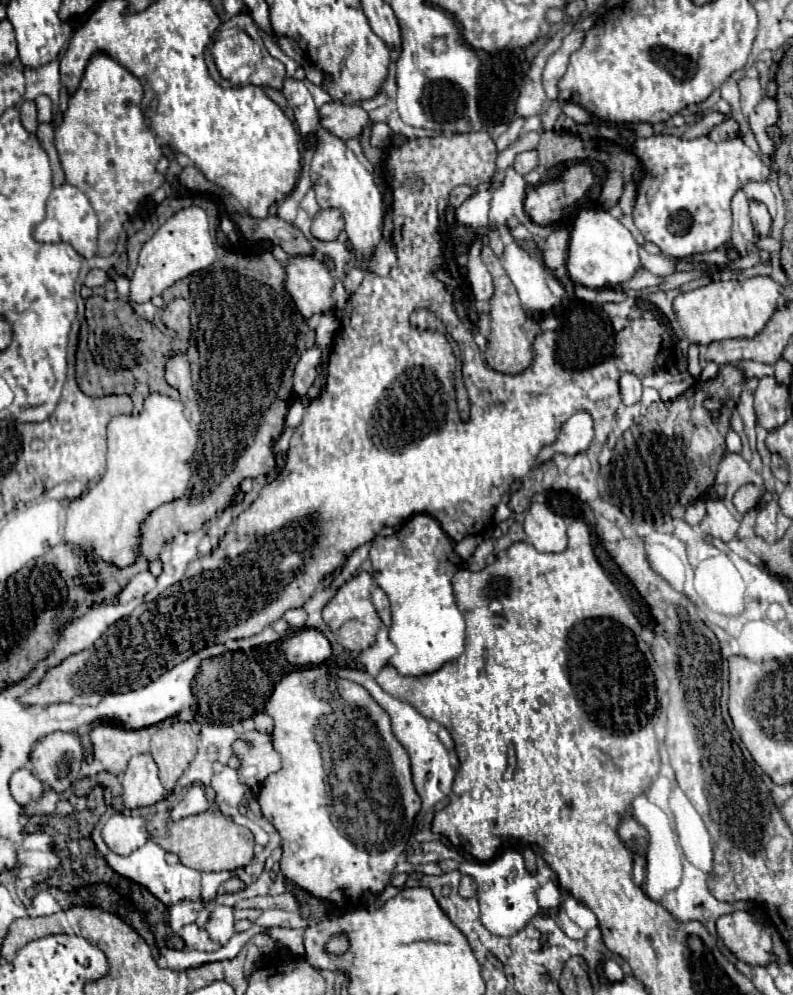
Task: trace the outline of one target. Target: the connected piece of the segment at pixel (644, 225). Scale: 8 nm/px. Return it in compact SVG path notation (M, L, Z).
M654 134L650 138L636 138L630 148L642 164L642 180L638 184L638 198L632 212L634 224L648 242L654 242L664 256L672 258L688 258L728 244L732 230L734 194L748 182L770 182L770 168L742 142L742 138L716 144L708 136L684 140L680 136Z

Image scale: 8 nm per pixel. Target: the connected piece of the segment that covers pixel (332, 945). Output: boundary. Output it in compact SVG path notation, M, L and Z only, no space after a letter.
M344 932L334 934L334 936L328 940L328 944L326 944L326 952L332 954L332 956L344 954L348 948L350 948L350 940L348 940L348 936L346 936Z

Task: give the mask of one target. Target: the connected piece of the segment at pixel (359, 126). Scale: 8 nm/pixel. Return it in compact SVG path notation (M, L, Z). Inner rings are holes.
M330 102L320 108L320 122L326 130L346 142L358 138L370 120L366 110L362 110L360 106L344 106L340 102Z

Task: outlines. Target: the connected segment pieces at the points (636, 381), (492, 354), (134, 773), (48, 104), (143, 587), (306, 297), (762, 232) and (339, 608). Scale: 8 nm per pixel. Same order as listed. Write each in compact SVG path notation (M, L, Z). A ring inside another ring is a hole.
M630 372L622 374L622 378L620 378L620 394L622 394L622 402L626 406L632 406L632 404L640 402L640 396L642 396L640 378L630 374Z
M490 246L482 248L482 258L486 262L488 272L494 278L494 296L490 300L490 316L492 316L492 334L488 338L488 350L484 352L486 362L490 368L494 368L496 372L502 374L520 374L524 372L532 360L534 360L534 350L532 350L532 342L536 340L536 336L542 332L540 326L526 316L520 298L516 294L516 288L512 286L510 278L504 274L502 262L492 254Z
M138 754L128 762L122 778L124 806L150 806L164 798L164 788L158 778L158 766L150 754Z
M38 96L36 100L36 108L38 108L38 122L52 121L52 102L48 96Z
M140 572L140 574L136 574L124 588L122 588L122 592L118 594L118 600L122 602L122 604L126 604L126 602L130 602L130 600L134 600L134 598L142 598L144 594L148 594L150 590L154 590L156 588L156 578L150 574L150 572Z
M292 256L292 262L286 266L286 292L296 302L296 308L300 314L308 320L312 314L332 310L334 298L332 298L334 278L330 276L328 268L318 260L316 256Z
M750 202L750 220L754 226L754 232L758 234L758 238L766 238L772 232L772 218L770 212L764 204L760 202Z
M360 572L346 584L342 584L338 588L338 592L334 594L334 598L322 610L322 618L324 618L326 626L336 636L336 642L342 644L346 650L366 650L368 646L374 644L378 628L382 626L380 616L376 614L376 608L370 600L372 586L374 586L374 576L370 572ZM356 628L360 628L360 630L356 630Z

